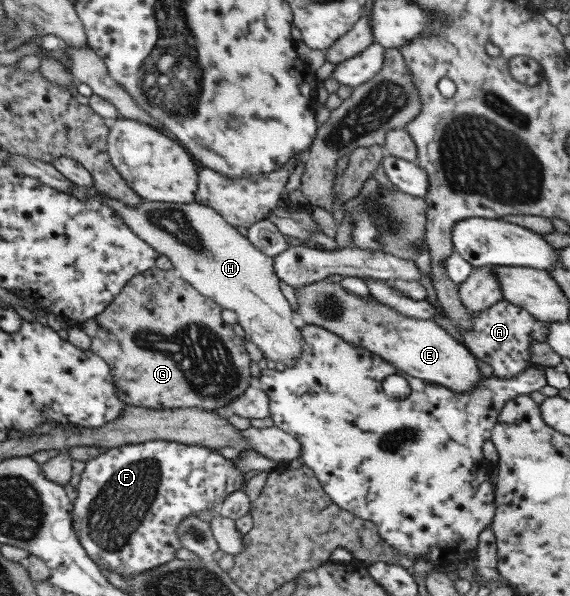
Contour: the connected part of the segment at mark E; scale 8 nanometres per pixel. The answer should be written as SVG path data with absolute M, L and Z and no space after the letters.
M329 278L298 287L295 296L297 312L305 324L321 326L356 348L373 352L414 378L429 380L459 393L470 392L484 379L475 355L434 320L404 316L374 297L366 298L348 292L340 283Z

